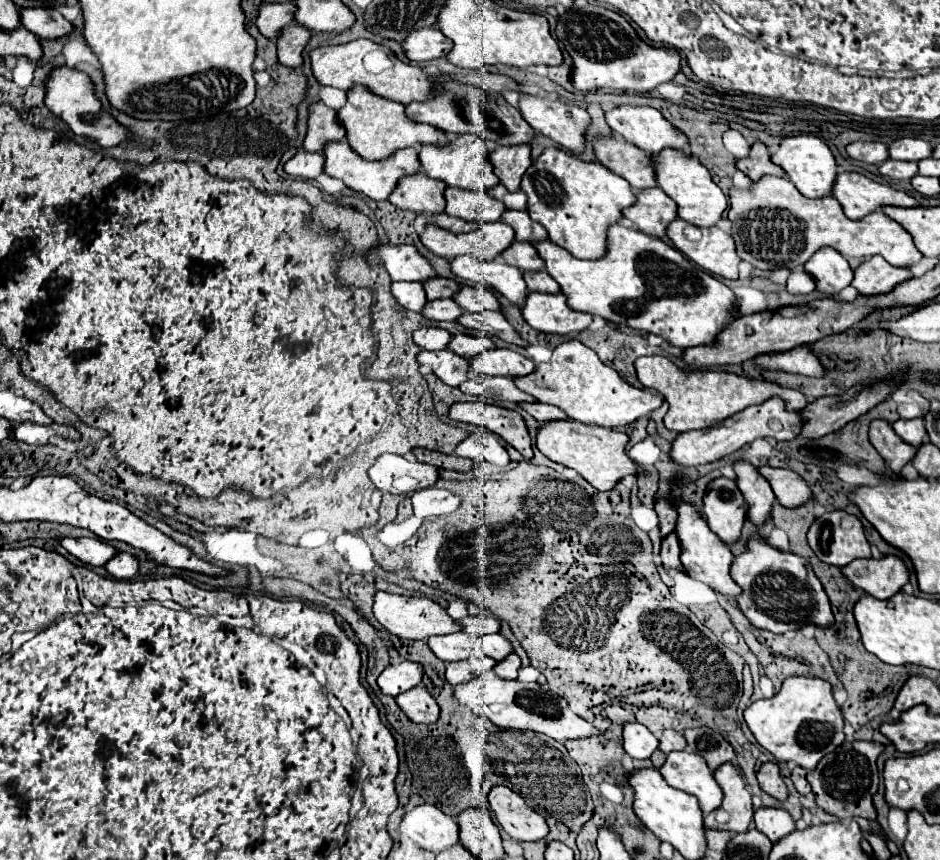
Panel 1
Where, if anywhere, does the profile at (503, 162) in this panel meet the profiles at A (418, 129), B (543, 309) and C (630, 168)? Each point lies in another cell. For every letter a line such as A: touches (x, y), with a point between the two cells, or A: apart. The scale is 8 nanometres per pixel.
A: apart
B: apart
C: apart

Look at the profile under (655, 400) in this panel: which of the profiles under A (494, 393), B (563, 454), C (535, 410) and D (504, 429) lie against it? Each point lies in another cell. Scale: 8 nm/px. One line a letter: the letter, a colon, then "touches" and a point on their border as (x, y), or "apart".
A: touches (524, 391)
B: touches (591, 424)
C: touches (556, 407)
D: apart

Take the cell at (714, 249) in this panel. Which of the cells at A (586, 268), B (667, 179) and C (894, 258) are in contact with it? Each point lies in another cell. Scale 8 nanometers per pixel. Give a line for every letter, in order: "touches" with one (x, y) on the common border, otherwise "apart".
A: touches (693, 261)
B: touches (707, 226)
C: touches (734, 245)

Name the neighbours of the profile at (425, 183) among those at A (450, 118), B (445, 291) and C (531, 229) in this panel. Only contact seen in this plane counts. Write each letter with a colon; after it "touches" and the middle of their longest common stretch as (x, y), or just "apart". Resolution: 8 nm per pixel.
A: apart
B: apart
C: apart

